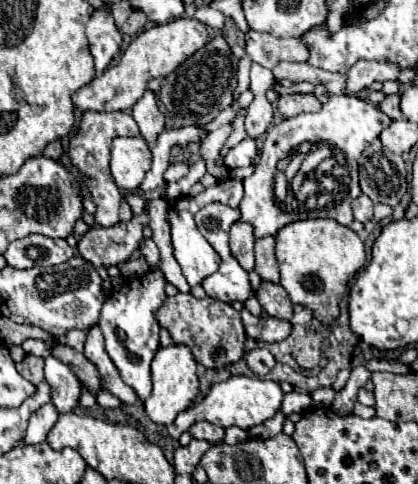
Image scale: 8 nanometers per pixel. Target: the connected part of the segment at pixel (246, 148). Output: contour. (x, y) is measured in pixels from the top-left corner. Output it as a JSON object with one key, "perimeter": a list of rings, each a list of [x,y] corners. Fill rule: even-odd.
{"perimeter":[[[242,141],[242,143],[238,143],[236,147],[232,147],[226,153],[224,163],[230,169],[234,169],[234,167],[248,167],[248,165],[252,165],[254,157],[256,157],[256,145],[254,145],[254,141]]]}

